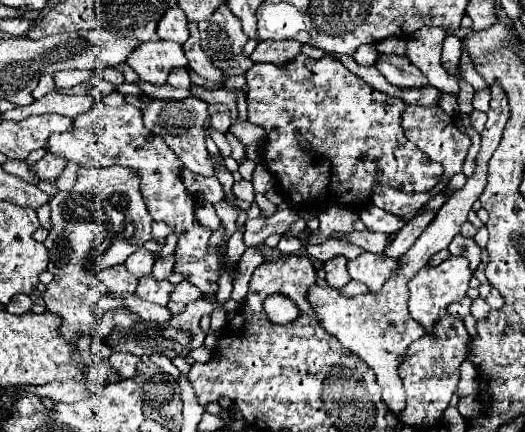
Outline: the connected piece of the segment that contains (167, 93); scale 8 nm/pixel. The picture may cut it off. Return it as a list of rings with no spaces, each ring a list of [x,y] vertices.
[[[138,83],[140,89],[144,89],[144,93],[158,97],[158,99],[186,99],[192,95],[190,89],[172,89],[170,85],[164,87],[152,87],[150,83]]]

